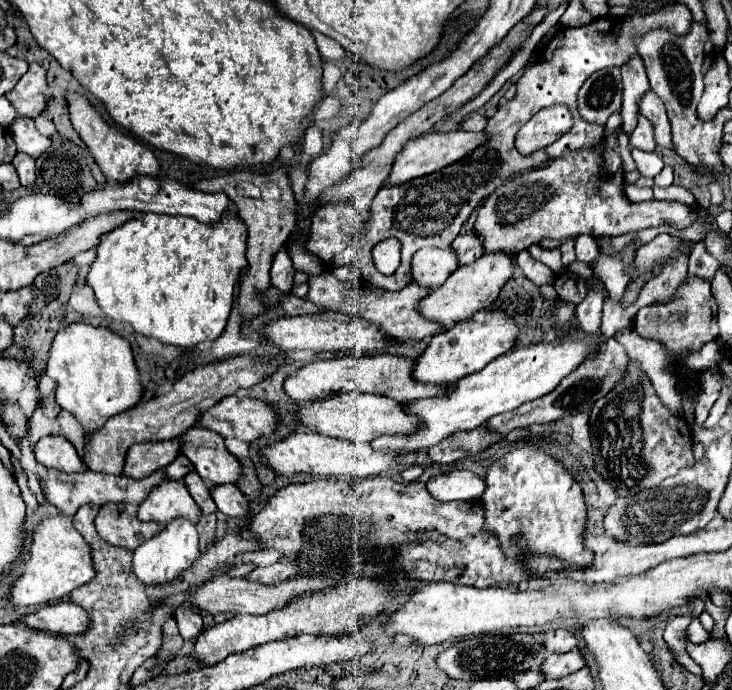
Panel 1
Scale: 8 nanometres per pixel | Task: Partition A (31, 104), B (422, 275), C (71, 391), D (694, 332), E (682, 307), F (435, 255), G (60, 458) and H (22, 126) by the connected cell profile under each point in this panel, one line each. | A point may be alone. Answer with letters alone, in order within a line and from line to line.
A
B F
C
D E
G
H

